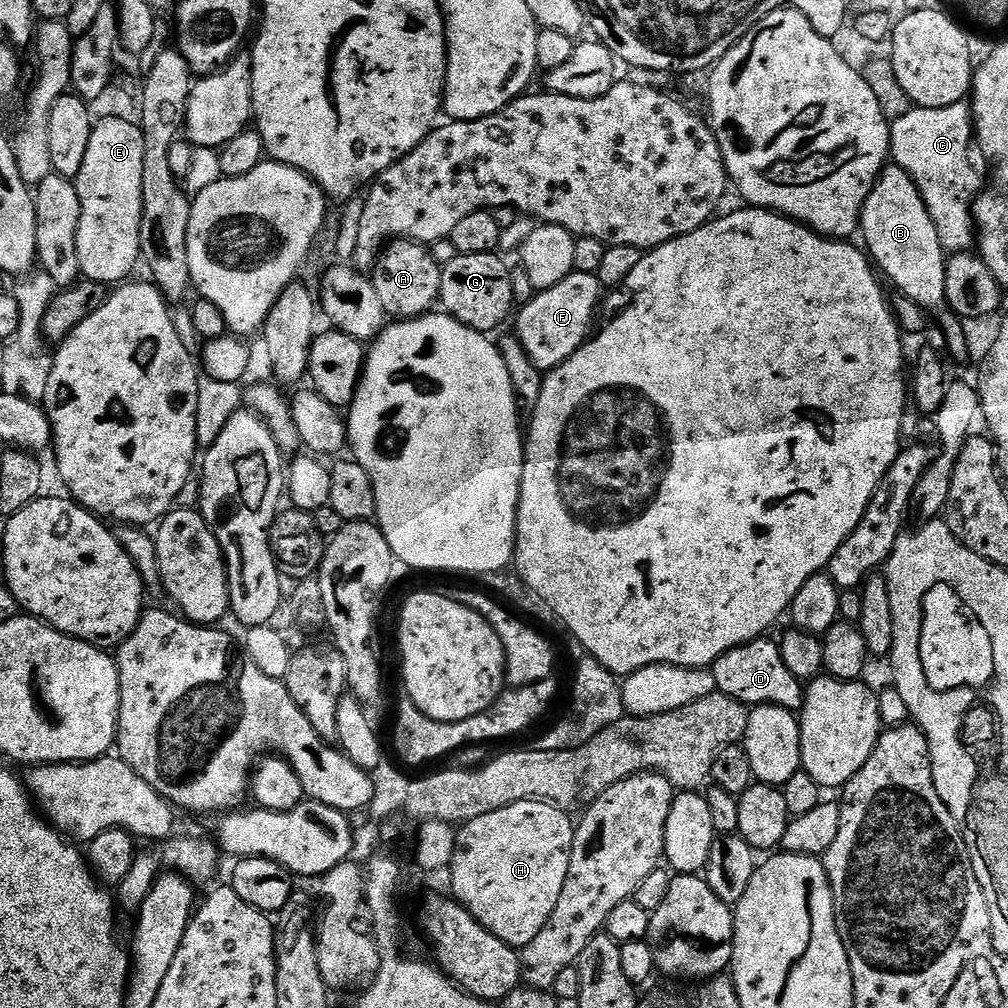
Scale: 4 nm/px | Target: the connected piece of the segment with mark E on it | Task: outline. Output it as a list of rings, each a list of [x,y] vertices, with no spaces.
[[[121,118],[96,120],[92,125],[90,146],[86,146],[86,158],[82,170],[74,178],[80,199],[80,221],[78,222],[78,262],[83,279],[119,286],[129,279],[128,276],[141,263],[140,231],[143,214],[143,130],[141,126],[131,125]]]

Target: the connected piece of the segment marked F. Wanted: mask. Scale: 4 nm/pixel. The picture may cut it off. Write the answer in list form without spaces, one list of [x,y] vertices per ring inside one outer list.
[[[574,270],[569,276],[562,278],[558,286],[539,289],[533,295],[532,301],[515,313],[515,339],[520,341],[537,368],[557,368],[562,362],[569,360],[583,346],[584,341],[589,339],[593,331],[592,311],[600,300],[600,292],[602,293],[602,285],[597,273]]]

